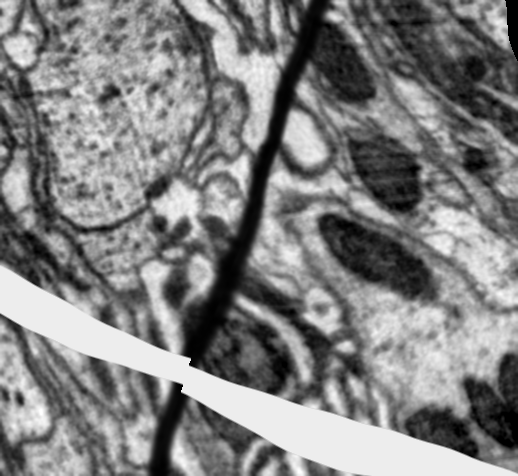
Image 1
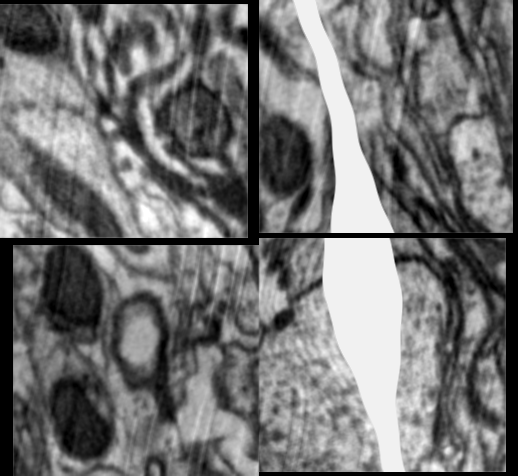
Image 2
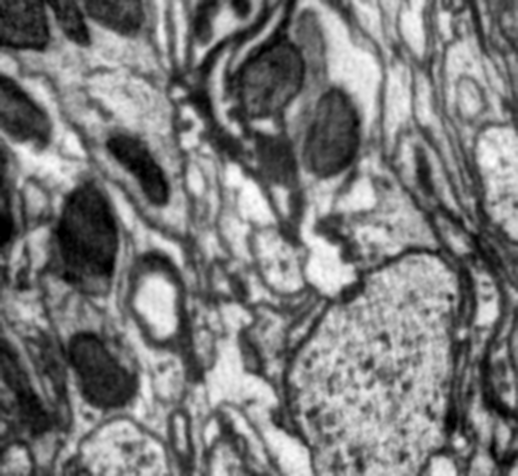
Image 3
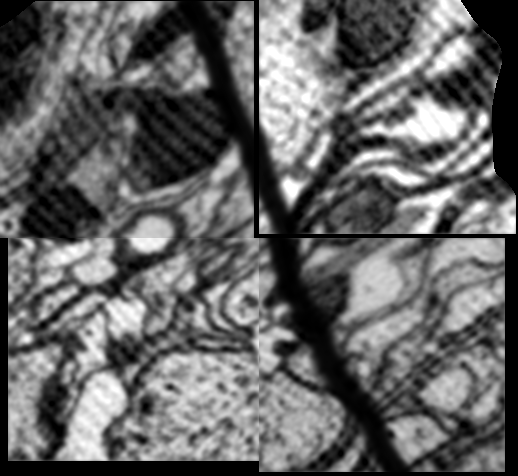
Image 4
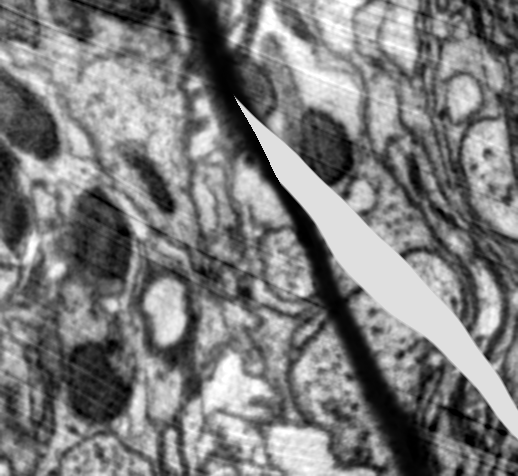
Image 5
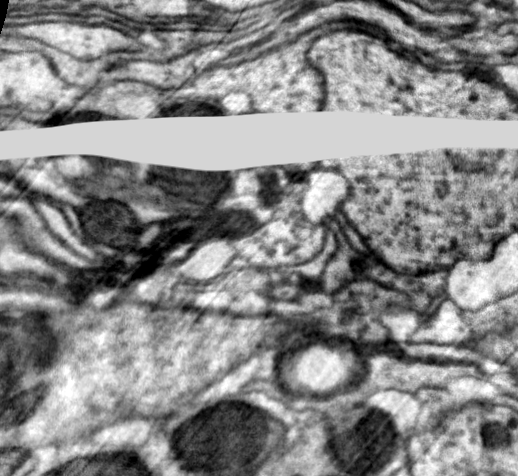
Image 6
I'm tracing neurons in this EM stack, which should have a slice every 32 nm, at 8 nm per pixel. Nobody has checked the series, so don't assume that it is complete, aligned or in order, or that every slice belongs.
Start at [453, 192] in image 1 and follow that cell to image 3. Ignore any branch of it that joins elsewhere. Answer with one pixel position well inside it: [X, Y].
[36, 206]

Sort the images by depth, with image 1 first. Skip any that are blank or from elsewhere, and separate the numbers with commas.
1, 2, 3, 5, 4, 6

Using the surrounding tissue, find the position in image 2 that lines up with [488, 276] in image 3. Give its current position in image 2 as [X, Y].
[471, 282]

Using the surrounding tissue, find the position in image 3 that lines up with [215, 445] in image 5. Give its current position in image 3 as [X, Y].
[220, 435]

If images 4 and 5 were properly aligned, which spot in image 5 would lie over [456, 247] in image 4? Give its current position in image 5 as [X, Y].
[332, 17]

